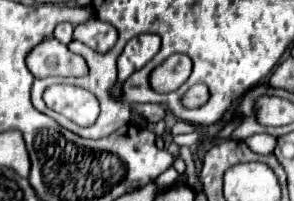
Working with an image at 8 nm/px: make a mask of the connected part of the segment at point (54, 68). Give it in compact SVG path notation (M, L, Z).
M50 37L46 43L34 47L28 67L36 79L46 77L82 77L86 75L86 63L80 55L68 51L64 43Z

